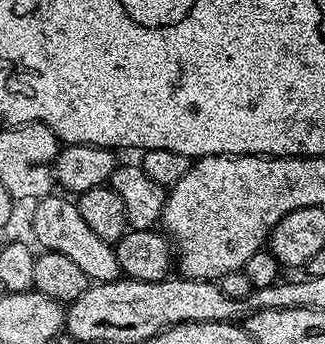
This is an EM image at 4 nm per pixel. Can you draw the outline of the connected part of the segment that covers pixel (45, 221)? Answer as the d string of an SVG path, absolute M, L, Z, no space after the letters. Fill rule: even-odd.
M49 195L35 202L32 213L32 233L36 236L35 244L41 250L58 255L66 255L72 262L78 263L86 271L89 282L114 281L121 276L115 248L109 242L98 239L94 231L82 219L75 200L67 196ZM68 200L68 201L67 201Z

